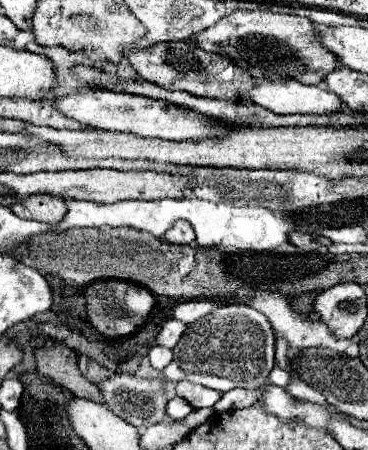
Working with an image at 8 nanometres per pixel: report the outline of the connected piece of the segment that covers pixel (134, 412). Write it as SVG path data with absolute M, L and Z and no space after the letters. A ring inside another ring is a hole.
M108 374L100 382L96 382L98 390L104 396L106 406L120 418L124 418L128 424L132 424L138 430L144 430L152 424L158 424L166 416L166 394L164 394L164 380L162 378L140 378L136 374Z

